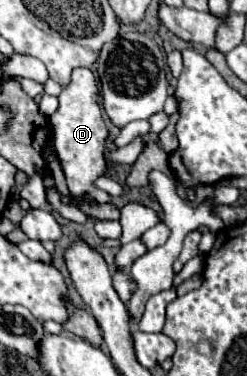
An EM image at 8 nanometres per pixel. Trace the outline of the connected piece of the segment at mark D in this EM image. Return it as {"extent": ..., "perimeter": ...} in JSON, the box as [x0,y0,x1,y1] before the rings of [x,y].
{"extent":[49,68,111,204],"perimeter":[[[89,68],[73,70],[69,86],[63,88],[63,92],[59,94],[59,110],[49,118],[49,124],[53,128],[53,146],[63,166],[69,192],[73,196],[87,194],[89,200],[97,200],[99,204],[103,204],[109,202],[111,196],[93,186],[97,176],[107,174],[103,152],[105,152],[105,142],[109,132],[103,122],[99,98],[101,96],[99,96],[99,88],[97,88],[93,72]]]}

